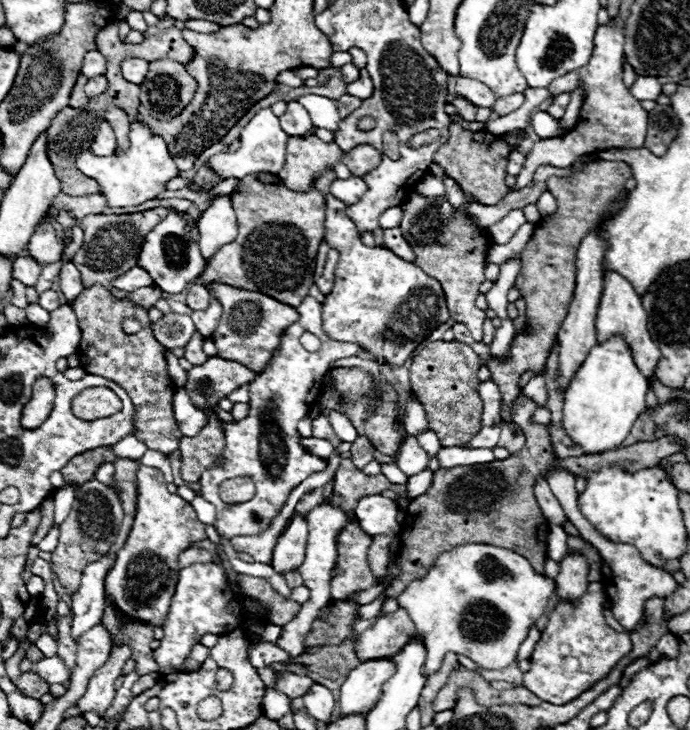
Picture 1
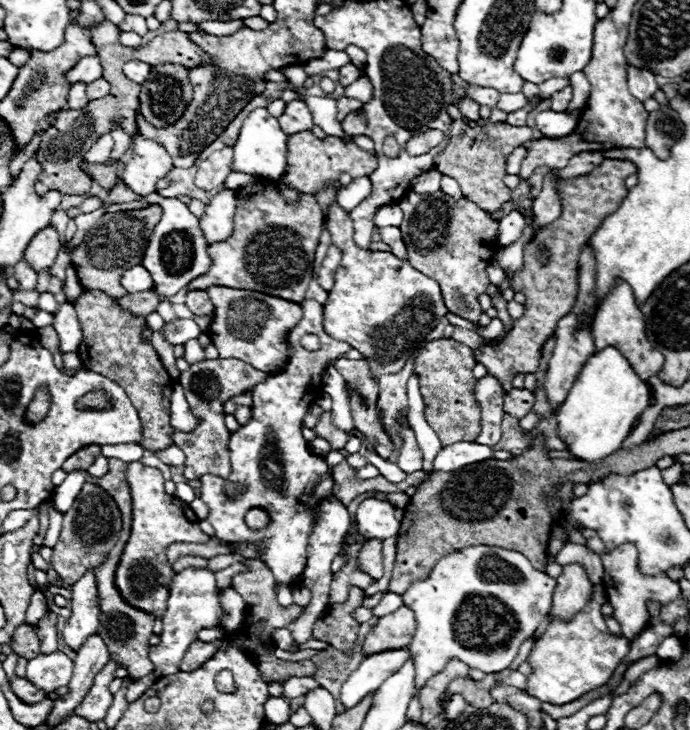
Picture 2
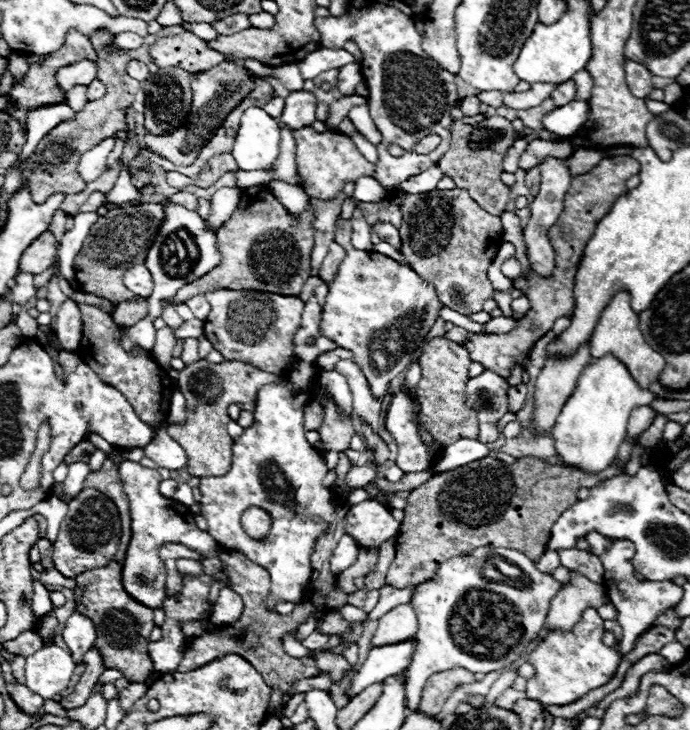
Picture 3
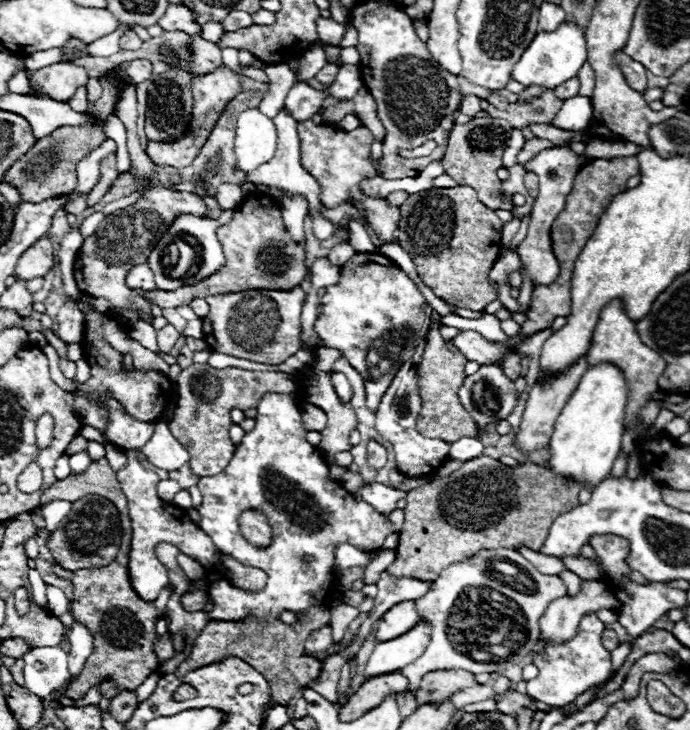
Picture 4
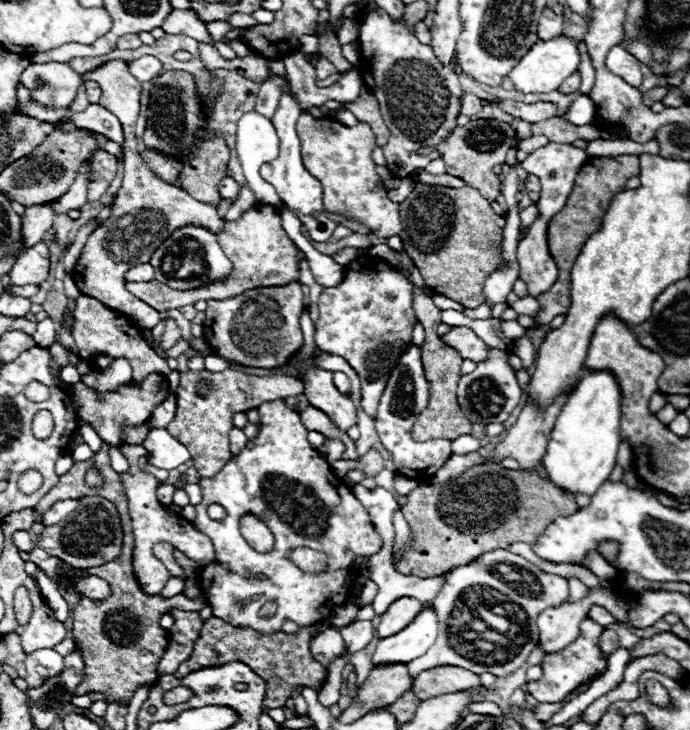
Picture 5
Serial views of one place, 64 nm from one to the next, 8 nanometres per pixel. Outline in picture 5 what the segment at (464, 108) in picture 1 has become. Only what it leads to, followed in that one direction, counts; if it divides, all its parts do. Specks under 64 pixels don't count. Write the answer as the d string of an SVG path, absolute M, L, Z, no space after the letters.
M464 94L462 96L462 108L460 108L460 114L466 114L466 116L472 116L476 112L482 110L482 100L474 94Z

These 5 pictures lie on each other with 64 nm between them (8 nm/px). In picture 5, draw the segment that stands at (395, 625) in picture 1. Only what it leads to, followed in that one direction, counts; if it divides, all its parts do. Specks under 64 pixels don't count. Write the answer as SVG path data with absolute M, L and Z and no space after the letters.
M400 598L396 600L382 616L380 616L380 624L376 628L376 636L378 638L386 638L386 636L394 636L394 632L400 632L402 628L406 628L422 610L422 604L414 598Z

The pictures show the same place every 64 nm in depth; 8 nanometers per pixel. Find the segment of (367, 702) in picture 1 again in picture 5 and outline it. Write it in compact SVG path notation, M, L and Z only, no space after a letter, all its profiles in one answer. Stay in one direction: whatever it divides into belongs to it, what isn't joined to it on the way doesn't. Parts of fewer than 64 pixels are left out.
M422 610L416 620L390 638L382 638L374 652L374 666L408 664L422 656L436 640L438 620L432 610Z

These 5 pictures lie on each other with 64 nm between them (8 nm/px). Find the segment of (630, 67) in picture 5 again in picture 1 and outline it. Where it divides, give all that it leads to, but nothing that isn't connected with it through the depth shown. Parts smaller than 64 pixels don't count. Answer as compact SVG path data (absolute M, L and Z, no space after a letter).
M638 76L632 86L632 96L636 100L654 100L656 102L660 94L662 94L662 84L650 76Z

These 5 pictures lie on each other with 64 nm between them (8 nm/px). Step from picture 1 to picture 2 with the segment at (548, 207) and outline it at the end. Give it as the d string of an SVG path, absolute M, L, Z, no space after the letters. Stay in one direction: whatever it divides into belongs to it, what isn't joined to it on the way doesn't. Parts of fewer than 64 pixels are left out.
M548 174L540 196L538 196L538 198L534 200L534 204L532 204L532 210L534 210L534 214L536 214L536 218L534 218L534 222L532 222L534 232L542 230L546 224L554 222L554 220L560 216L562 204L560 204L560 198L558 198L558 194L556 194L556 182L558 182L558 178L556 178L554 174Z

